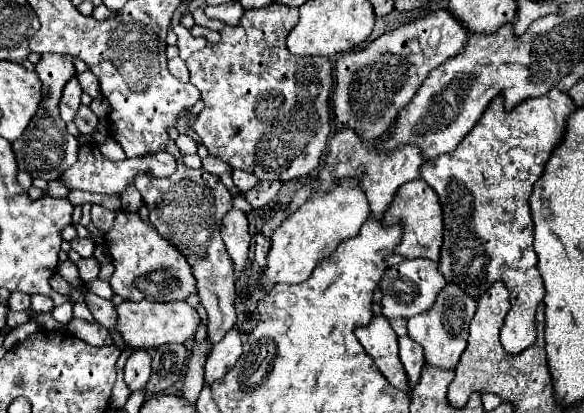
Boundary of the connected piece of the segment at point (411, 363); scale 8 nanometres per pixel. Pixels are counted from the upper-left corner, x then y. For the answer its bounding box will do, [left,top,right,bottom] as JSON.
[399,335,425,387]

